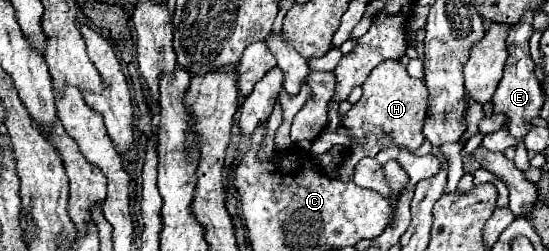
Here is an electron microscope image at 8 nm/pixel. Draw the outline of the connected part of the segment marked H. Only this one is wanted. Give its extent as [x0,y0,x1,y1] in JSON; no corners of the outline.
[339,60,427,180]

